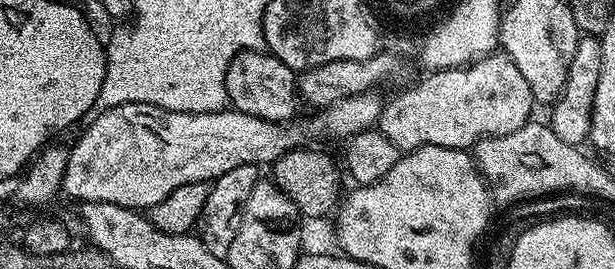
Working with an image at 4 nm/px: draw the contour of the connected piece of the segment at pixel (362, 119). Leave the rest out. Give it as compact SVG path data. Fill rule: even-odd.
M366 92L360 96L353 98L341 98L341 102L337 102L333 106L324 108L314 113L312 120L307 120L298 128L295 122L276 122L273 120L262 120L261 118L253 118L253 114L245 114L244 112L236 112L234 110L224 110L221 112L174 112L173 110L165 110L158 108L152 104L126 104L125 106L113 106L106 108L105 111L98 113L94 118L95 121L84 130L79 136L79 141L75 145L70 145L67 154L67 165L65 166L65 174L61 185L62 195L65 197L72 196L75 202L109 202L117 206L125 206L136 210L149 210L157 202L161 202L161 198L169 198L169 194L173 194L173 190L177 190L177 186L189 186L193 182L201 182L202 184L213 182L221 174L229 174L229 170L233 170L233 166L245 166L246 164L254 164L256 166L274 165L275 161L281 158L281 154L292 152L294 148L300 147L299 132L303 136L332 136L340 142L346 141L352 136L356 136L358 132L370 129L372 125L379 119L379 109L381 100L375 97L375 94Z

